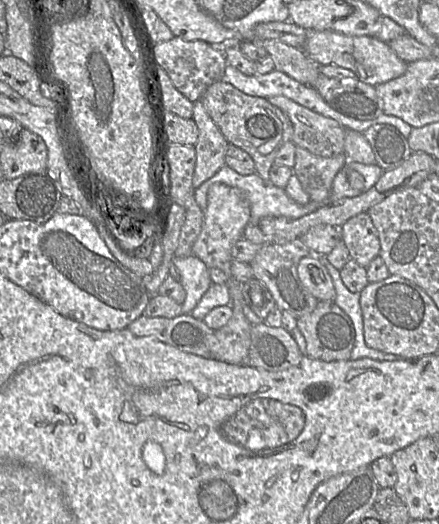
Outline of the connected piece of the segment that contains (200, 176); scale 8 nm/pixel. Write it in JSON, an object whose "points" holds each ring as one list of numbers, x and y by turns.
{"points":[[201,99,194,102,192,119,199,130,198,140,194,145,196,163,193,188,197,189,226,165,225,152,229,143,209,116]]}

